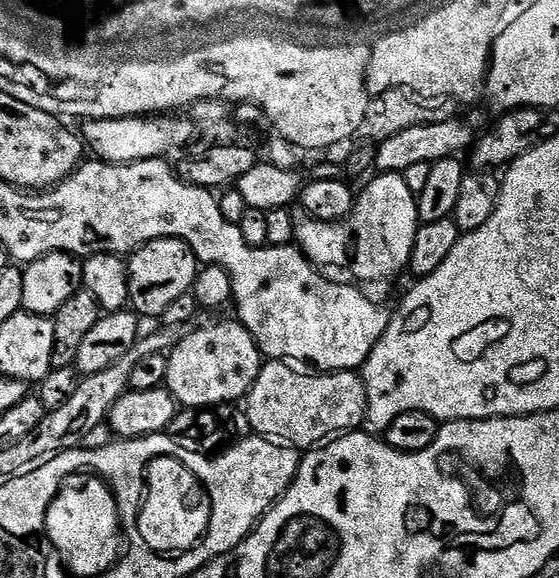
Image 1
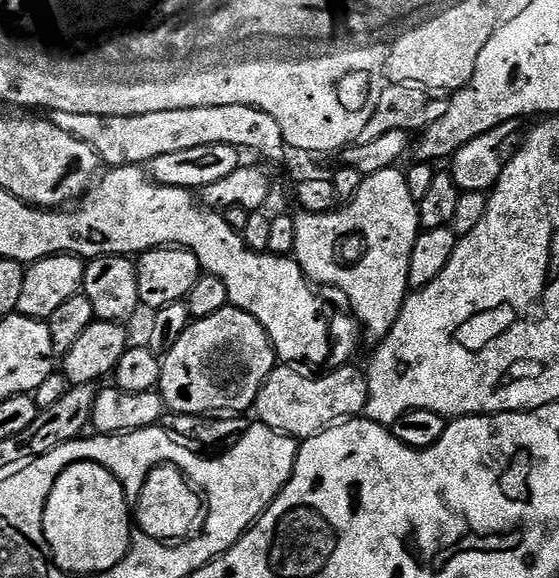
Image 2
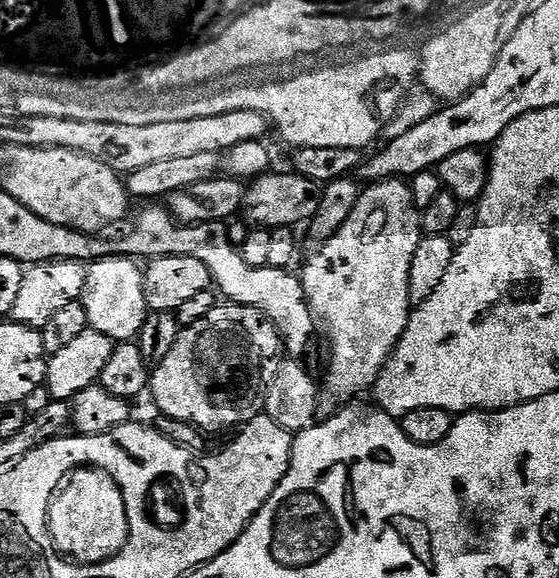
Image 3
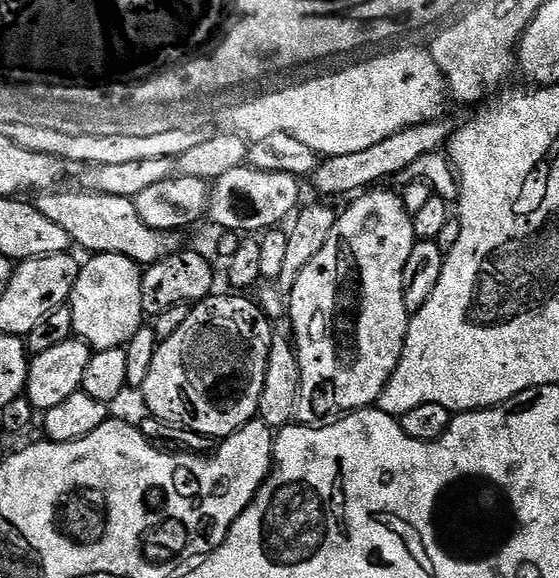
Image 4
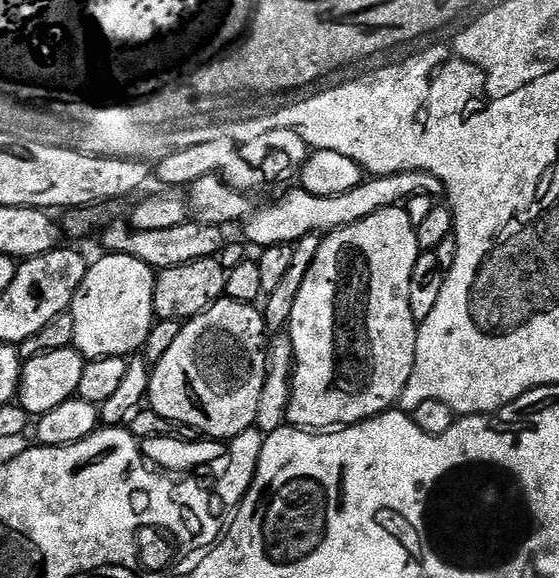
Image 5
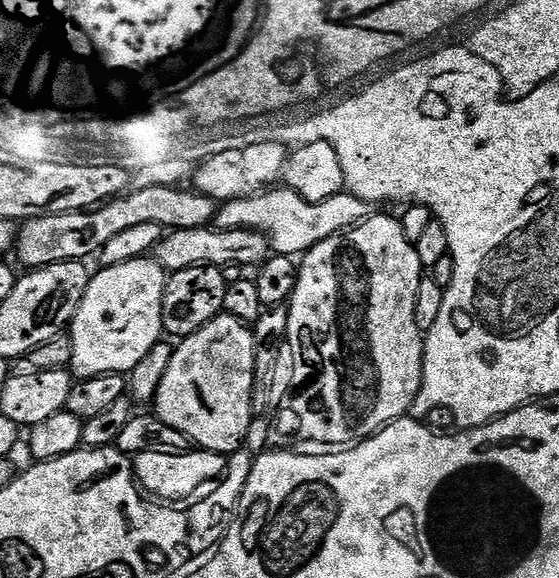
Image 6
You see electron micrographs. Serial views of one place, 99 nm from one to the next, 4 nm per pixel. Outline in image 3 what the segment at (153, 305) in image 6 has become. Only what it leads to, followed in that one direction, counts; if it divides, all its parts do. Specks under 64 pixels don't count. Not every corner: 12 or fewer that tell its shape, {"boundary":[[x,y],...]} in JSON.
{"boundary":[[114,255],[88,268],[88,326],[137,339],[149,314],[144,273]]}

